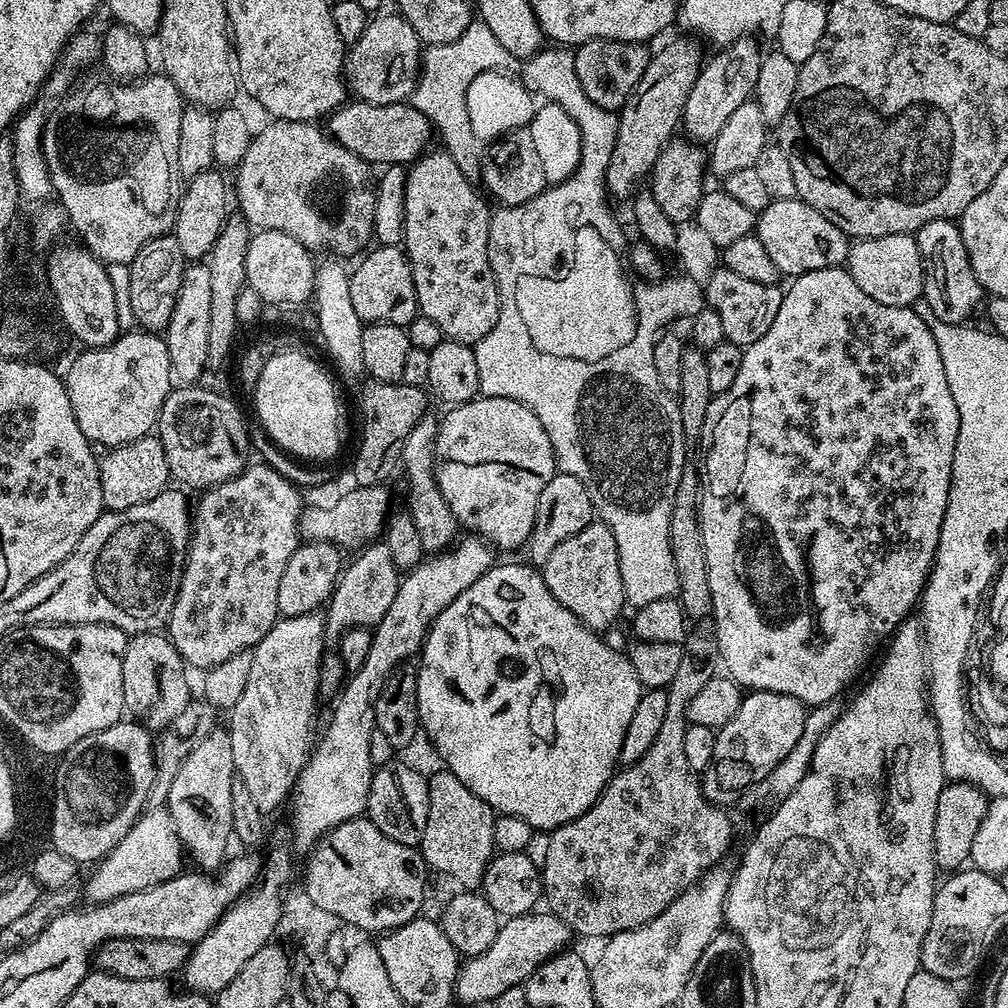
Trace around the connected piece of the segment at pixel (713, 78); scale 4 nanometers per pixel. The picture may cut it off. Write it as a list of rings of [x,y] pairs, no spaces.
[[[751,35],[739,36],[732,44],[723,45],[717,56],[709,60],[707,57],[684,107],[682,132],[689,141],[711,142],[730,114],[734,114],[734,110],[738,110],[738,106],[745,104],[755,93],[762,48],[752,40],[755,39]]]

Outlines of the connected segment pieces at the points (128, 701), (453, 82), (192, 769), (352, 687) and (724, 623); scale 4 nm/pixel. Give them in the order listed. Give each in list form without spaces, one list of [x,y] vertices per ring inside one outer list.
[[[159,631],[141,632],[133,635],[128,641],[124,657],[122,658],[122,690],[124,691],[124,706],[129,713],[133,712],[135,719],[149,730],[165,728],[188,704],[190,693],[188,693],[188,672],[184,660],[178,654],[167,635]]]
[[[473,22],[454,42],[431,45],[423,53],[420,65],[420,79],[416,82],[410,103],[426,118],[432,121],[433,129],[444,139],[443,147],[452,155],[458,170],[469,178],[476,178],[480,173],[480,157],[478,141],[471,133],[470,119],[467,118],[466,98],[467,87],[476,75],[493,70],[504,70],[511,63],[510,50],[490,34],[490,26]]]
[[[217,726],[210,734],[206,734],[206,738],[202,738],[202,742],[198,742],[198,746],[194,746],[194,750],[190,750],[186,762],[182,762],[178,774],[174,774],[174,782],[170,782],[166,801],[168,813],[174,822],[180,843],[191,855],[192,852],[196,855],[197,862],[204,868],[217,867],[216,869],[219,869],[229,855],[228,840],[233,839],[230,794],[232,793],[234,778],[238,775],[236,764],[238,764],[238,757],[232,749],[230,734],[223,727]]]
[[[475,534],[465,535],[465,540],[453,543],[447,550],[441,550],[421,560],[419,566],[413,568],[401,579],[398,590],[394,594],[394,602],[390,602],[390,610],[386,610],[382,622],[378,622],[372,634],[370,642],[370,654],[366,654],[366,662],[362,662],[362,670],[351,673],[343,681],[342,687],[336,699],[336,705],[332,708],[332,717],[324,728],[324,733],[319,733],[314,747],[311,749],[308,761],[304,763],[302,774],[296,779],[292,787],[290,805],[292,804],[292,840],[291,843],[297,849],[311,849],[312,845],[320,840],[330,830],[334,830],[342,822],[354,820],[365,815],[368,806],[368,795],[370,794],[370,782],[374,765],[370,762],[370,734],[376,731],[376,715],[374,706],[382,686],[388,677],[401,667],[400,664],[407,656],[415,657],[420,649],[424,647],[424,640],[428,636],[428,630],[433,622],[482,574],[486,574],[494,567],[493,549],[488,541],[480,539]]]
[[[847,267],[827,268],[826,270],[810,270],[806,274],[795,277],[792,284],[786,288],[782,298],[782,306],[778,306],[778,315],[770,325],[770,330],[758,338],[758,342],[744,348],[742,366],[738,370],[738,378],[730,386],[730,390],[717,392],[713,395],[710,406],[706,410],[706,422],[702,426],[702,434],[698,447],[704,451],[704,472],[702,468],[702,491],[700,493],[700,529],[702,542],[706,550],[706,566],[710,578],[710,598],[712,599],[711,619],[716,619],[716,651],[723,671],[731,676],[741,689],[753,692],[773,692],[774,694],[790,694],[790,698],[798,698],[806,706],[819,706],[835,701],[836,695],[859,674],[864,663],[872,656],[872,651],[883,645],[892,633],[913,615],[912,607],[917,607],[921,599],[924,586],[928,582],[928,574],[932,571],[932,564],[938,558],[938,538],[944,531],[944,515],[948,505],[948,495],[952,485],[952,463],[954,462],[954,446],[958,442],[960,433],[960,415],[958,406],[954,402],[954,394],[950,394],[950,382],[946,382],[946,366],[942,366],[942,354],[938,354],[938,342],[934,342],[934,334],[918,318],[915,307],[899,308],[898,306],[882,306],[882,302],[874,302],[850,278]]]

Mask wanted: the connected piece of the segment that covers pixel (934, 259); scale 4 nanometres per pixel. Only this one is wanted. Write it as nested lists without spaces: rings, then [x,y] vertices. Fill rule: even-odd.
[[[935,220],[926,222],[914,234],[918,242],[918,250],[924,263],[924,295],[922,297],[947,324],[963,325],[964,320],[985,299],[984,287],[974,276],[970,266],[970,258],[966,254],[966,242],[962,242],[959,227],[950,220]]]

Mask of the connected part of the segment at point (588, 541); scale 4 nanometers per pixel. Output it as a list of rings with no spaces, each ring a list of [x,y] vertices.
[[[590,523],[578,530],[574,538],[558,542],[542,566],[542,575],[550,594],[554,594],[566,610],[573,612],[581,624],[597,634],[610,627],[619,618],[620,611],[626,608],[622,570],[618,566],[618,546],[606,523]]]

